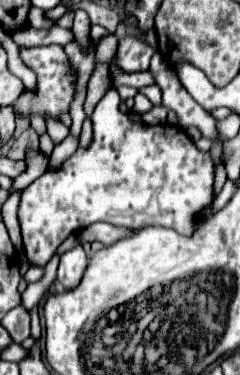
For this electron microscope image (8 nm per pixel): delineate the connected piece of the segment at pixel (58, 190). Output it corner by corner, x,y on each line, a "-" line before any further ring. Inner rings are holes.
116,89
106,91
106,95
94,107
92,129
94,135
90,147
76,149
76,153
70,155
58,169
48,169
20,195
18,221
26,259
30,265
44,267
68,235
78,233
98,221
116,227
126,227
132,231
140,231
148,225
162,225
174,229
184,237
190,237
196,231
200,213
210,209
214,203
216,163
210,151
200,151
184,129
178,129
168,123
146,125
132,121
126,113
120,111
120,95

